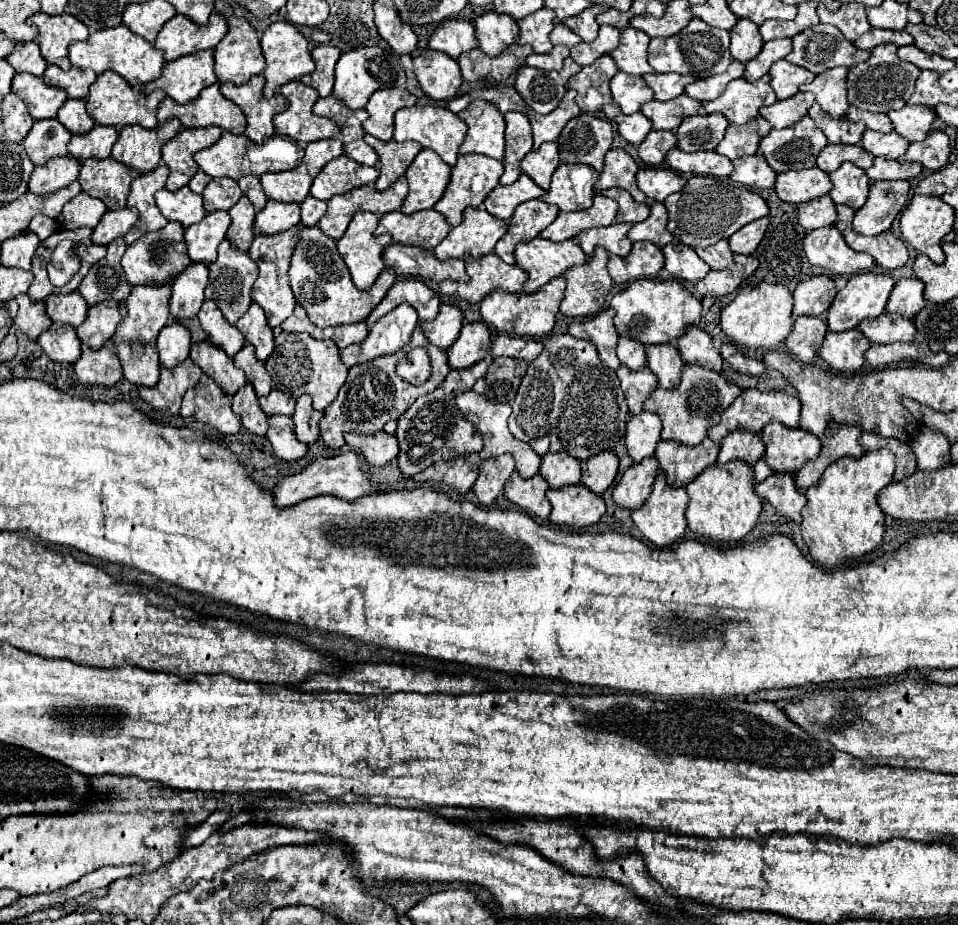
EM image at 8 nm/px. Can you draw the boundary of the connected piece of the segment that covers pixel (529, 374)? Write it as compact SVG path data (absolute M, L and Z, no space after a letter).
M553 334L545 342L545 350L549 352L551 368L547 372L547 380L543 380L543 352L537 360L533 360L525 372L525 378L517 390L517 396L513 400L513 412L509 416L509 432L519 440L529 444L539 456L545 456L549 452L567 452L573 454L573 458L587 460L599 452L613 450L617 442L625 434L629 410L623 396L623 390L619 386L619 378L615 370L607 368L589 340L573 338L571 334Z

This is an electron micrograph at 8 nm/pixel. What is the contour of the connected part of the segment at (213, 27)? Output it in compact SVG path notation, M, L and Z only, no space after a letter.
M213 12L205 26L195 24L183 14L177 14L161 28L161 32L157 34L155 46L165 52L165 62L171 62L175 58L181 58L199 50L215 48L223 40L227 30L229 26L221 12Z

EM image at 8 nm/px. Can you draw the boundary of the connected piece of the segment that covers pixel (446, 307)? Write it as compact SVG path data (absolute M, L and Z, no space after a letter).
M441 304L441 312L431 322L421 322L421 328L429 342L433 342L439 348L449 348L463 326L463 312L453 304Z

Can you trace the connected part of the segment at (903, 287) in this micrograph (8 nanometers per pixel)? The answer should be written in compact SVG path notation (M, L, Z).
M903 278L895 284L891 292L887 312L895 312L905 318L915 318L925 304L927 300L923 298L923 282L917 278Z

